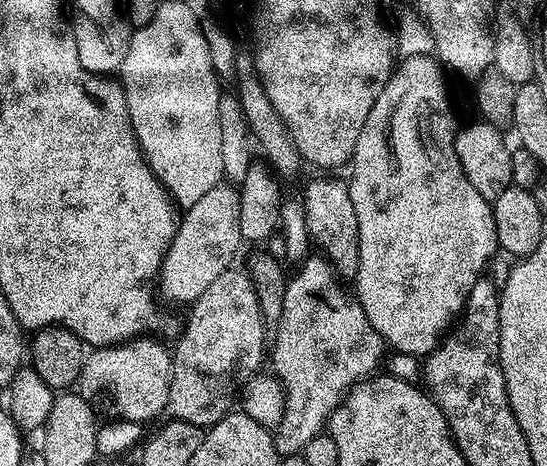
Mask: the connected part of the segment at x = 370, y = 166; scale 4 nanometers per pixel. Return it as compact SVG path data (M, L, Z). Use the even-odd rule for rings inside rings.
M433 56L402 57L396 68L390 74L384 91L376 99L372 111L368 111L368 119L364 119L364 127L360 131L360 139L356 139L354 156L348 162L350 177L348 184L352 195L352 208L356 211L356 227L358 228L358 274L352 279L352 285L358 294L356 300L368 323L382 336L383 342L391 350L399 353L413 353L415 355L429 355L442 340L444 334L455 324L456 318L466 307L466 300L472 287L483 276L486 264L493 259L494 253L499 252L496 223L491 202L484 199L479 191L468 181L468 176L457 158L454 140L460 130L459 123L454 122L454 109L450 106L450 93L446 90L446 77L443 66Z

